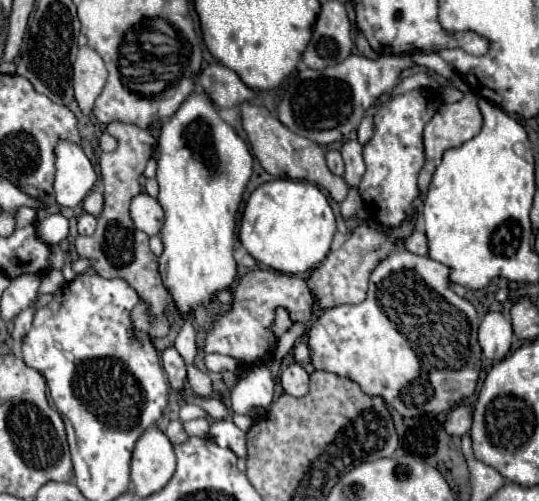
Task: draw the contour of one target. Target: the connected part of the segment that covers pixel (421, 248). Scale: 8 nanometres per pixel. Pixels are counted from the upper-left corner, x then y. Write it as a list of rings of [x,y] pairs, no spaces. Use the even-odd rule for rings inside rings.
[[[419,226],[407,240],[403,240],[403,248],[407,248],[409,252],[415,252],[419,256],[427,256],[429,254],[429,246],[427,246],[425,230]]]

